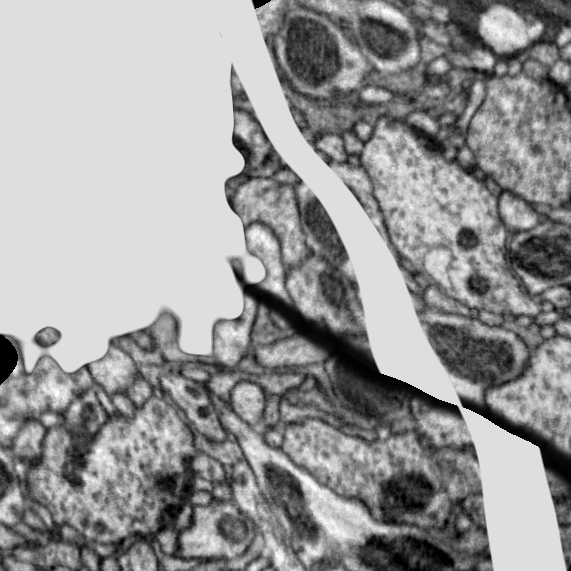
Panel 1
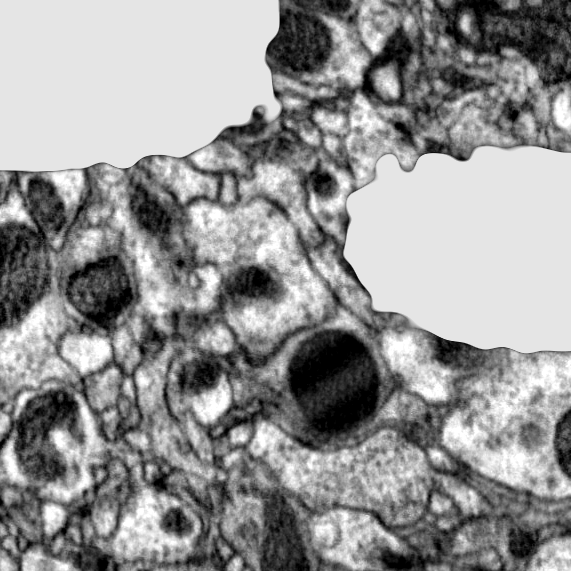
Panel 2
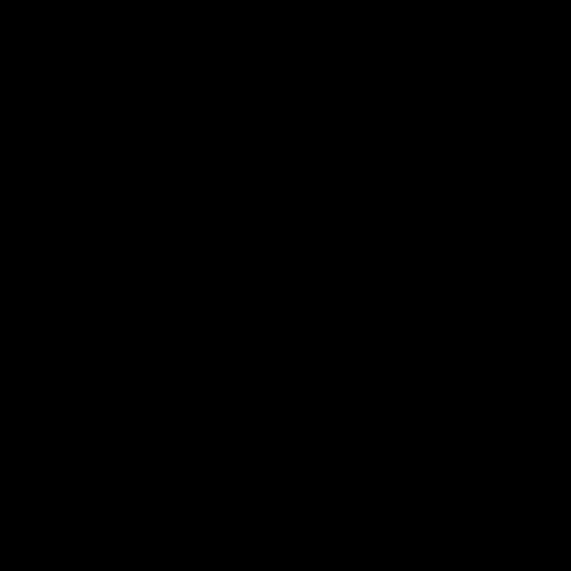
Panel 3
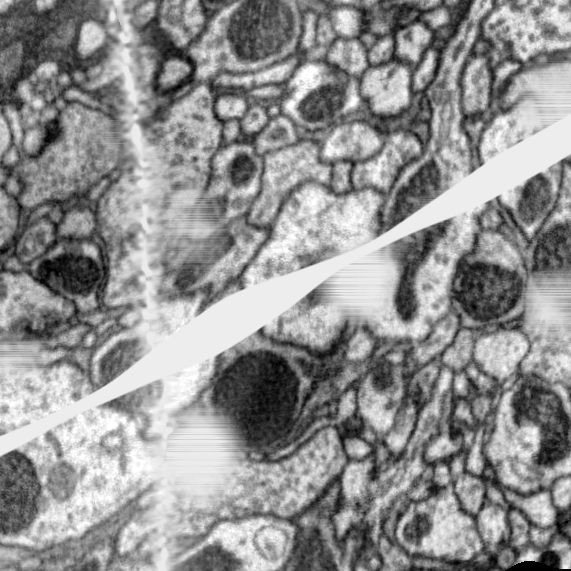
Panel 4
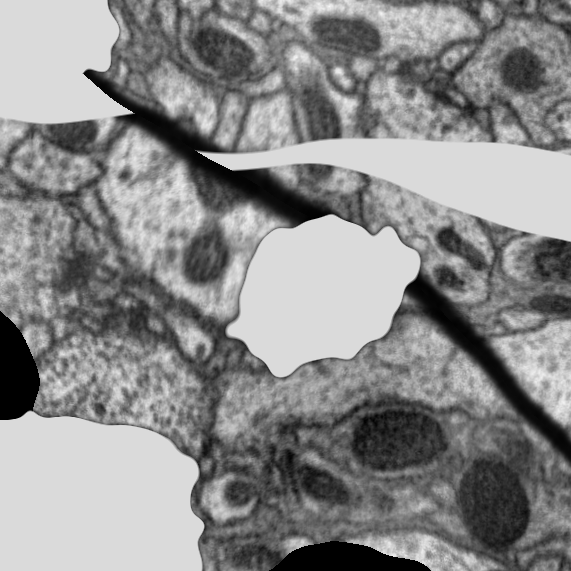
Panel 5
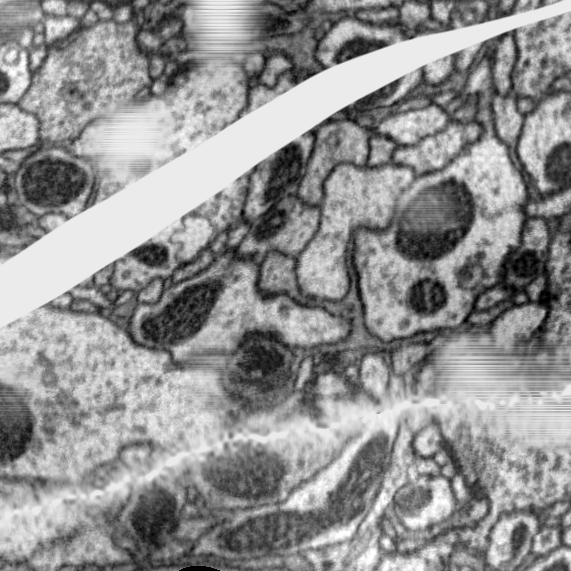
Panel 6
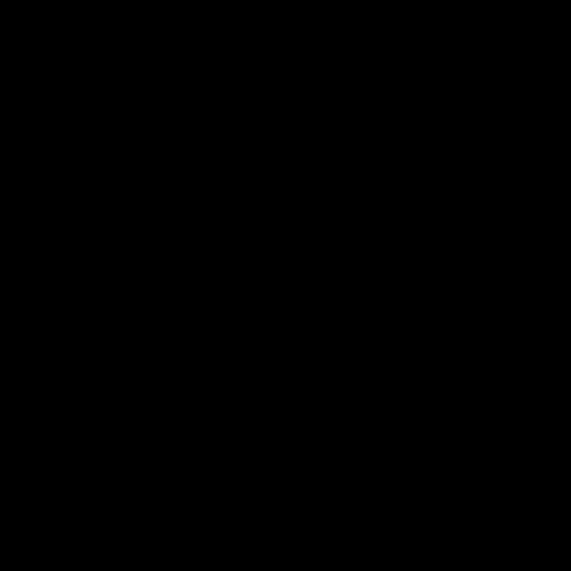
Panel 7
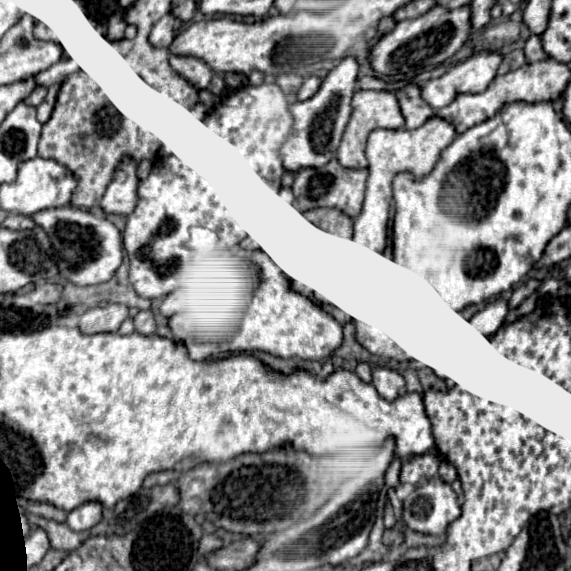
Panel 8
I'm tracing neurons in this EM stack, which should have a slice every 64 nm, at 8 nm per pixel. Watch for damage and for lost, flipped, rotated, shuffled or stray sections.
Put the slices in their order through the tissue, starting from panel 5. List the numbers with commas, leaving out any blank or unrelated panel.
5, 8, 6, 1, 4, 2

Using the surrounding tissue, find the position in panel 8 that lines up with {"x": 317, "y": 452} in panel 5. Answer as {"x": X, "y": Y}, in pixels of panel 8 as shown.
{"x": 344, "y": 490}

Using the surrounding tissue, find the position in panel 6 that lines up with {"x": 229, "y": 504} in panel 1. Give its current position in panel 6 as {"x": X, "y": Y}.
{"x": 421, "y": 477}

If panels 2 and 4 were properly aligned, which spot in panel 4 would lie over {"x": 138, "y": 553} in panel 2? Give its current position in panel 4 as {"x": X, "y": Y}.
{"x": 458, "y": 554}

